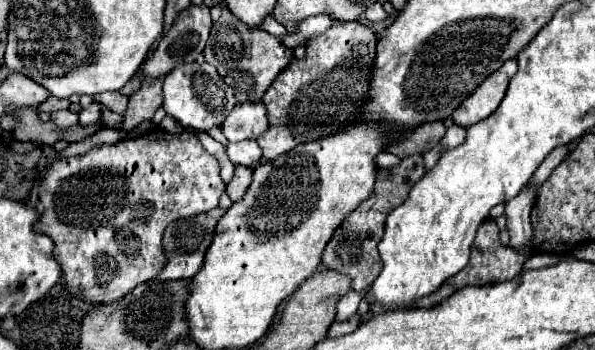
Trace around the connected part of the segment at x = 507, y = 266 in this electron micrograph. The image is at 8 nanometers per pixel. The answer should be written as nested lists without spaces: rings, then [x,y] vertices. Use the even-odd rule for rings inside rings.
[[[487,219],[487,221],[479,227],[477,237],[475,237],[475,241],[473,241],[473,245],[471,245],[469,265],[467,265],[463,271],[459,271],[457,275],[453,275],[451,279],[447,279],[437,291],[433,291],[431,295],[415,301],[415,305],[417,305],[417,307],[433,307],[433,305],[441,303],[443,299],[447,299],[447,297],[449,297],[451,293],[455,293],[457,289],[461,289],[461,287],[465,287],[465,285],[471,285],[471,283],[475,283],[475,285],[489,285],[489,283],[509,281],[509,279],[513,279],[517,273],[521,273],[521,267],[523,267],[525,259],[527,259],[525,251],[513,249],[513,247],[503,245],[503,243],[499,241],[499,227],[495,225],[493,219]]]

